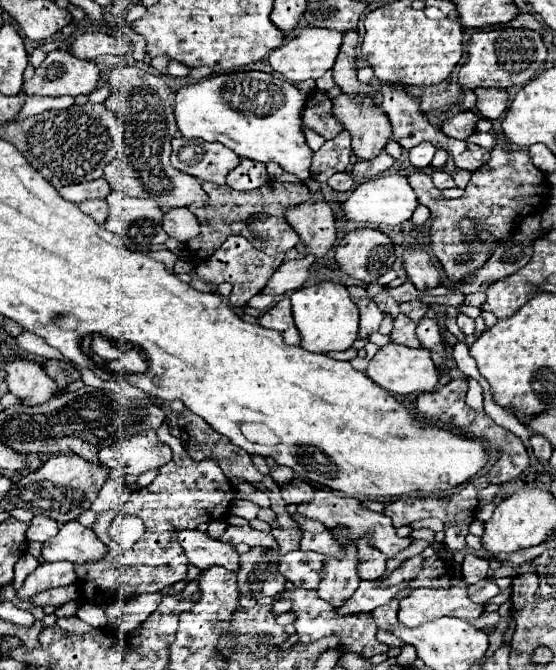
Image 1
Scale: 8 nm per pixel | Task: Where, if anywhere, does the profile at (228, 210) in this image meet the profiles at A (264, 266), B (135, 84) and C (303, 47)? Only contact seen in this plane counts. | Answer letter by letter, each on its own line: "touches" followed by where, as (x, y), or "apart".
A: touches (248, 241)
B: touches (205, 195)
C: apart

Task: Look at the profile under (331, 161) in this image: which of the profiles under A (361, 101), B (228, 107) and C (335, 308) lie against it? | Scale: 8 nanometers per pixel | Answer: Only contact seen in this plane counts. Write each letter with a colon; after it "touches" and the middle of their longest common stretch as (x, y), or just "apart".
A: touches (350, 140)
B: touches (310, 164)
C: apart

